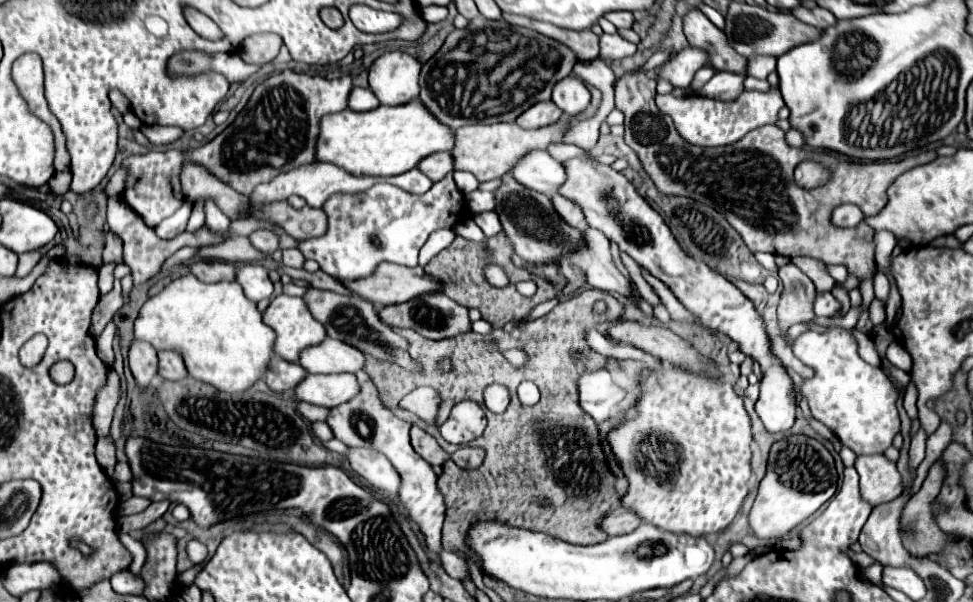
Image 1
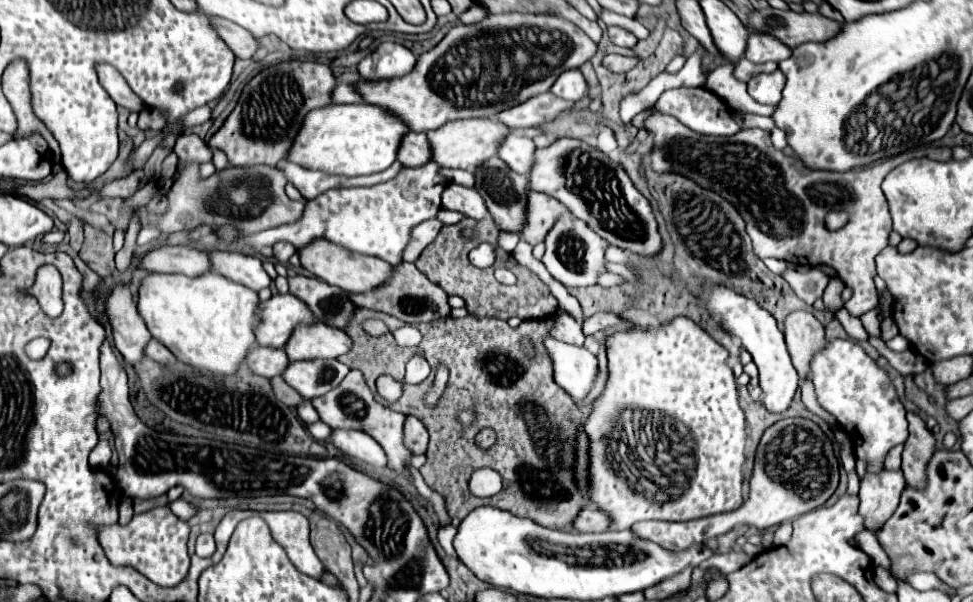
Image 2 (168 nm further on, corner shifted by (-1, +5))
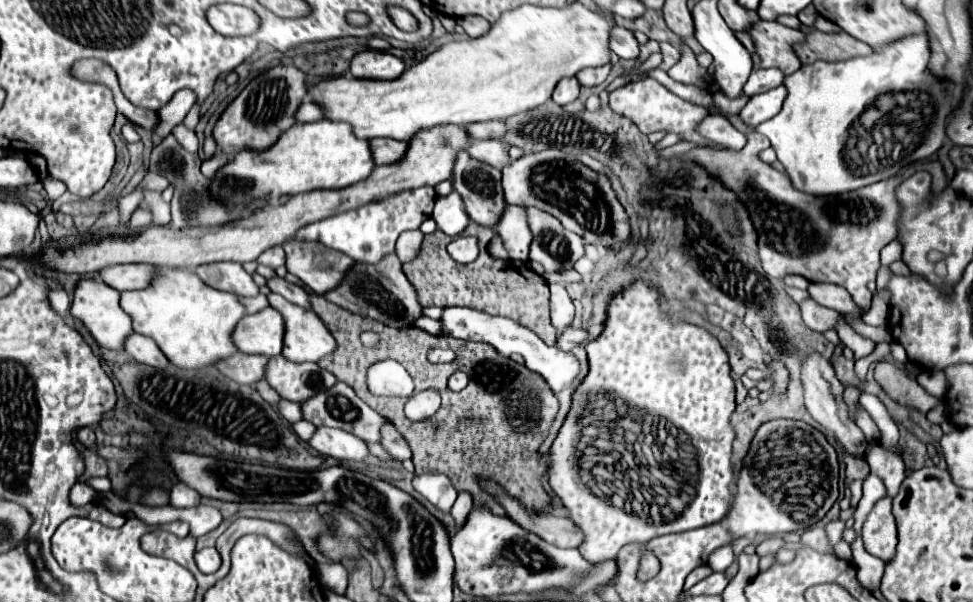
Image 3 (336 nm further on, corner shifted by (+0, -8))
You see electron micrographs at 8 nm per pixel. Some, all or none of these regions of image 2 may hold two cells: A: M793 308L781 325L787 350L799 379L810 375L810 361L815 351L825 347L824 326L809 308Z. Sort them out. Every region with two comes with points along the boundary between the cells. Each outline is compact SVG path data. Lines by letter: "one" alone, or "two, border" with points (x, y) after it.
A: one

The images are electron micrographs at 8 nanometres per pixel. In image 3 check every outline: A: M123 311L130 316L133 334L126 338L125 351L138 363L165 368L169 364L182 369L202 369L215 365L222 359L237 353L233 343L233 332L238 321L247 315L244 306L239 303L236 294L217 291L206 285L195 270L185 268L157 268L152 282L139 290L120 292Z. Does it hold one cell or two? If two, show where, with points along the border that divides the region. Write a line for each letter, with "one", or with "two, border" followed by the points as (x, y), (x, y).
A: two, border (133, 333), (136, 332), (148, 336), (170, 363)

